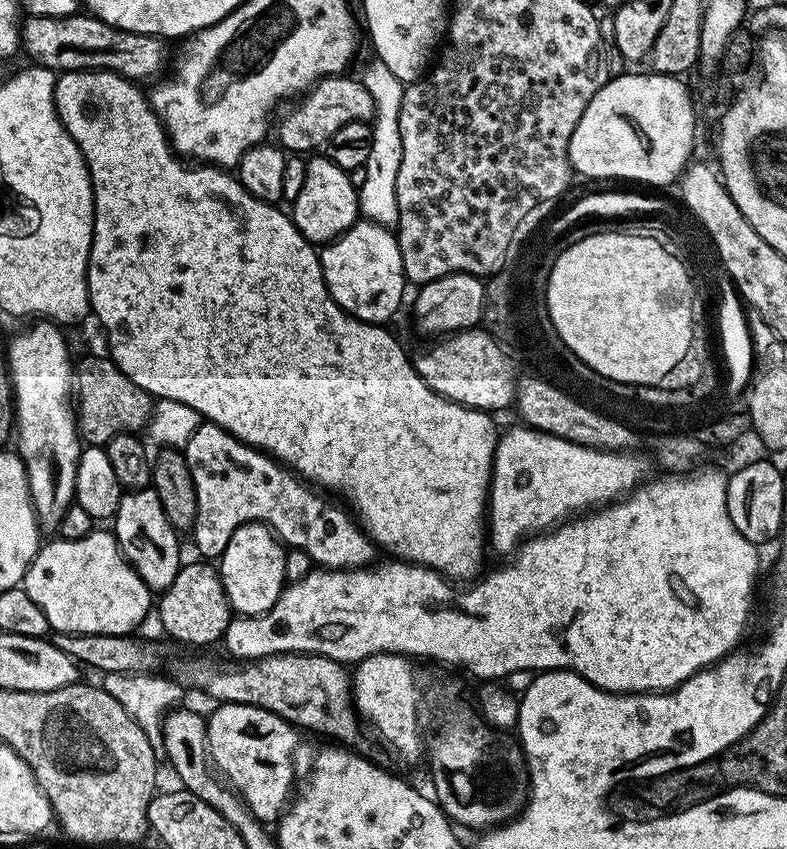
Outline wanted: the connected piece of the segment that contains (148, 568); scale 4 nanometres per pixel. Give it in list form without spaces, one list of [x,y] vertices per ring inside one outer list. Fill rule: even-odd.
[[[150,486],[125,491],[114,517],[115,524],[116,543],[119,544],[124,559],[132,565],[132,569],[139,574],[142,582],[146,582],[146,586],[151,588],[153,593],[165,592],[170,586],[170,582],[174,582],[174,578],[182,566],[182,559],[180,560],[181,537],[166,518],[166,514],[162,510],[162,502],[158,502],[156,491]]]

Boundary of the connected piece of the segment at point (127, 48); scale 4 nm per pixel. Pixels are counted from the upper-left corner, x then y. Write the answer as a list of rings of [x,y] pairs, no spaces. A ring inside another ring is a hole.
[[[91,14],[66,18],[28,16],[22,24],[23,51],[28,51],[39,67],[50,68],[57,74],[103,70],[119,72],[133,82],[155,81],[164,68],[164,45],[165,41],[161,37],[124,32]]]

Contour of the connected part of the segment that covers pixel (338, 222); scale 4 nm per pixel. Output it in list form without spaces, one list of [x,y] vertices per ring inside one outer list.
[[[326,154],[313,155],[306,163],[306,182],[302,182],[302,194],[291,201],[290,215],[300,233],[313,246],[326,245],[331,240],[337,240],[361,215],[358,190],[350,184],[348,173],[330,157]]]

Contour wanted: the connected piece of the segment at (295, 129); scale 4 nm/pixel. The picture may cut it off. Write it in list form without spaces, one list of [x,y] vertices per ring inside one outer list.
[[[348,74],[325,76],[317,80],[304,98],[305,100],[280,124],[279,147],[292,154],[315,153],[319,149],[316,147],[319,144],[320,147],[327,145],[328,139],[342,126],[346,126],[346,122],[368,122],[376,115],[374,98],[359,79],[351,80]]]

